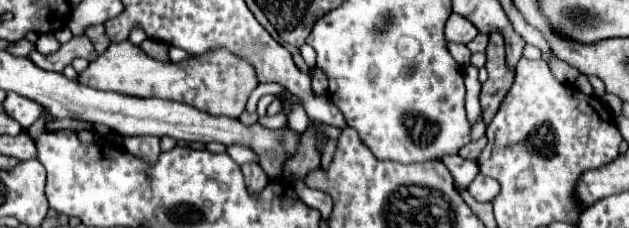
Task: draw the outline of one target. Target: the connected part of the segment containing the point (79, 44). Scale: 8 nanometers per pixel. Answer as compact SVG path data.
M72 36L72 40L66 42L66 44L62 44L62 48L56 54L44 56L44 54L40 54L40 52L34 50L28 58L32 62L36 62L44 70L54 70L56 68L56 72L62 72L64 66L70 64L78 56L86 58L88 62L92 62L98 56L98 52L94 48L94 42L88 36Z

